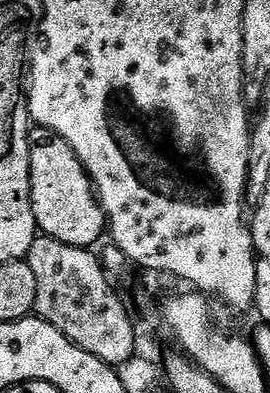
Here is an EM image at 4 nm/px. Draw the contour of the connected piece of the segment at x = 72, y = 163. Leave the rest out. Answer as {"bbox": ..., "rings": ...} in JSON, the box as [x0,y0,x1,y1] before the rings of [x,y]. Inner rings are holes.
{"bbox":[30,132,108,247],"rings":[[[49,132],[43,135],[43,138],[35,137],[30,143],[30,199],[38,229],[45,237],[55,238],[64,244],[93,247],[95,245],[93,242],[101,234],[103,237],[108,230],[106,213],[94,194],[94,185],[86,175],[86,169],[80,164],[76,152],[72,152],[72,148],[62,138]]]}

